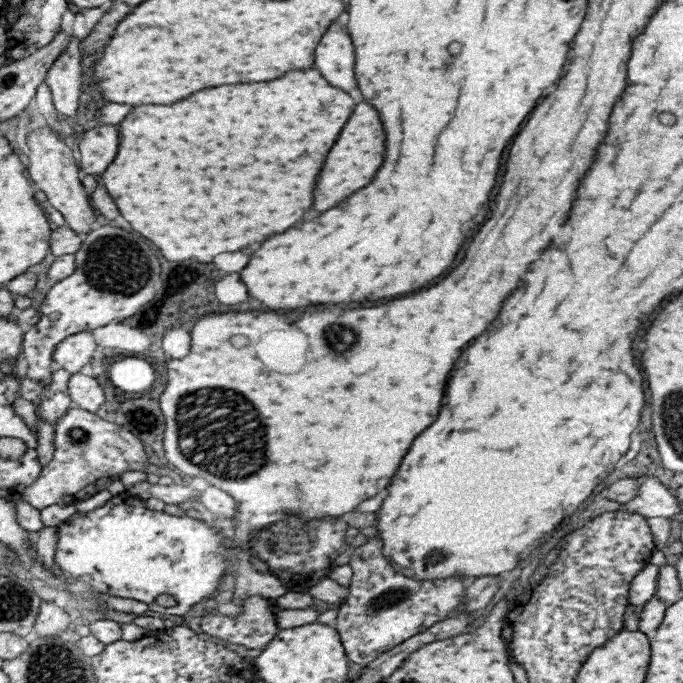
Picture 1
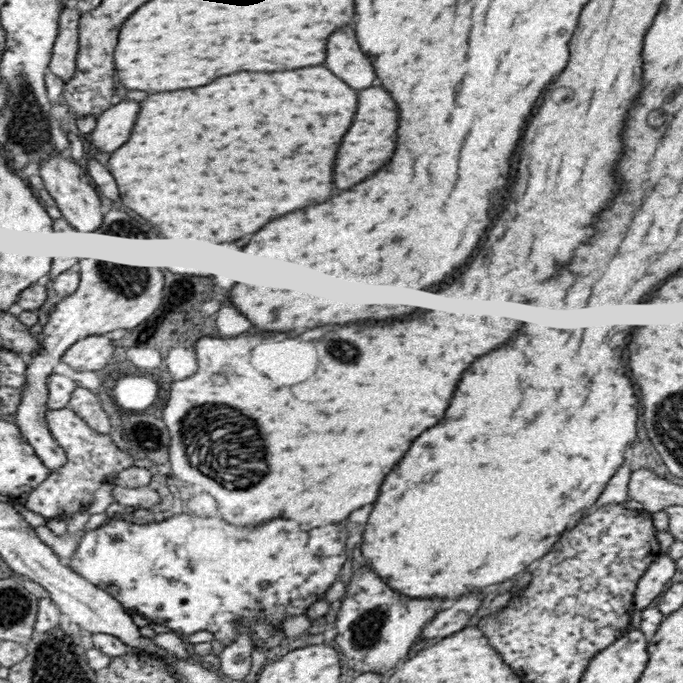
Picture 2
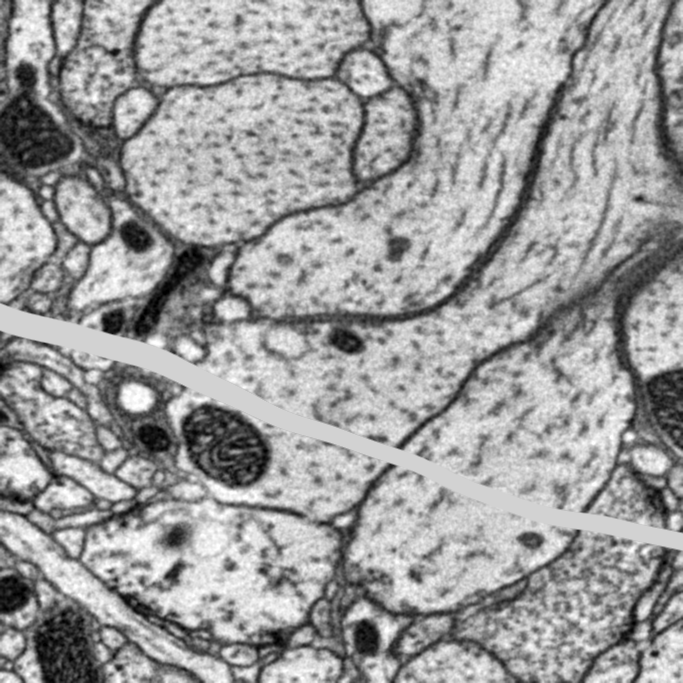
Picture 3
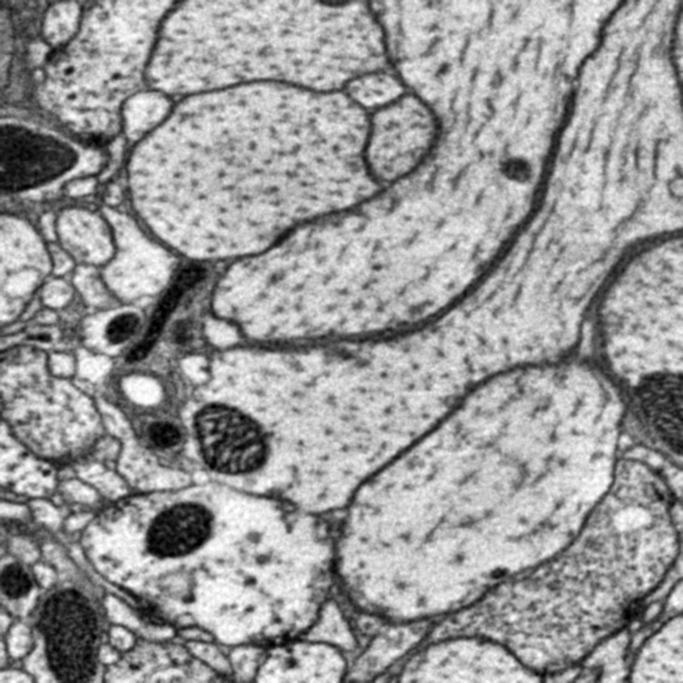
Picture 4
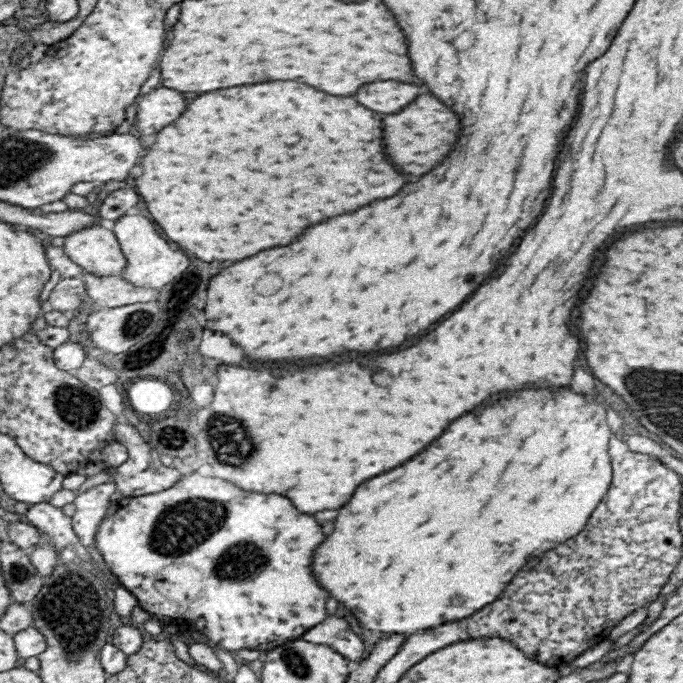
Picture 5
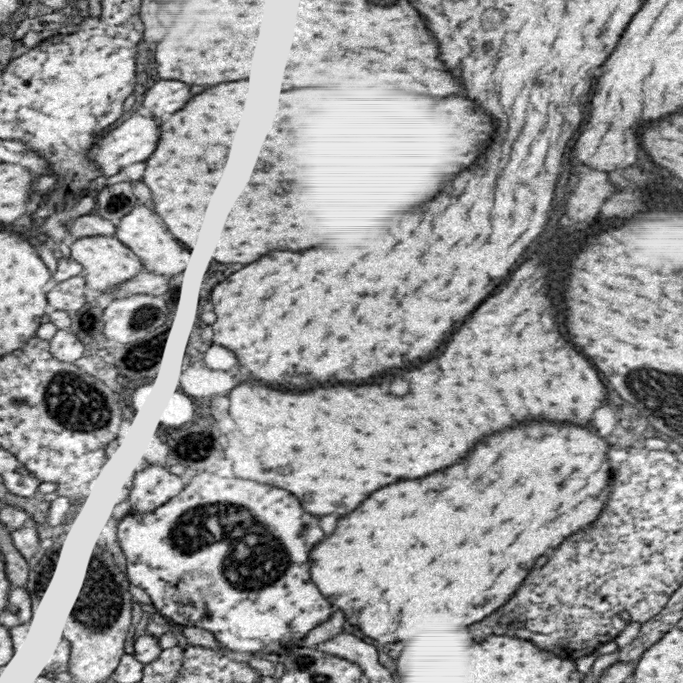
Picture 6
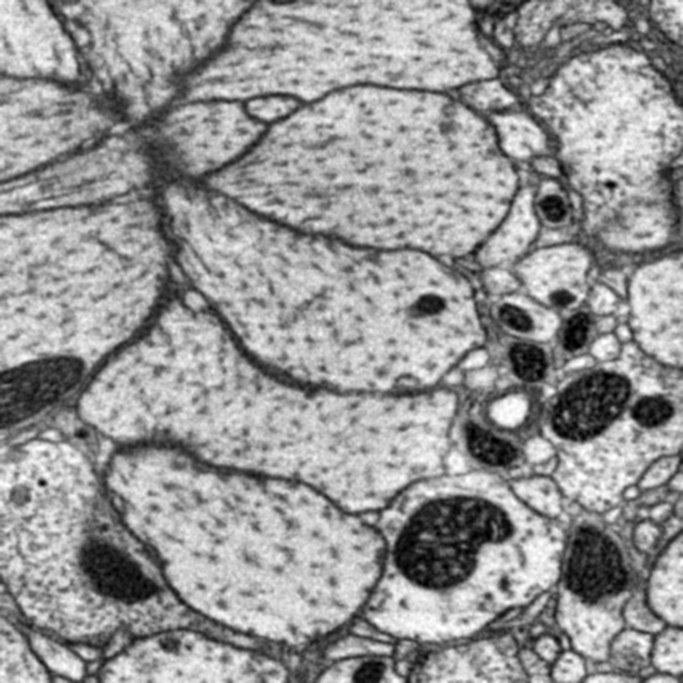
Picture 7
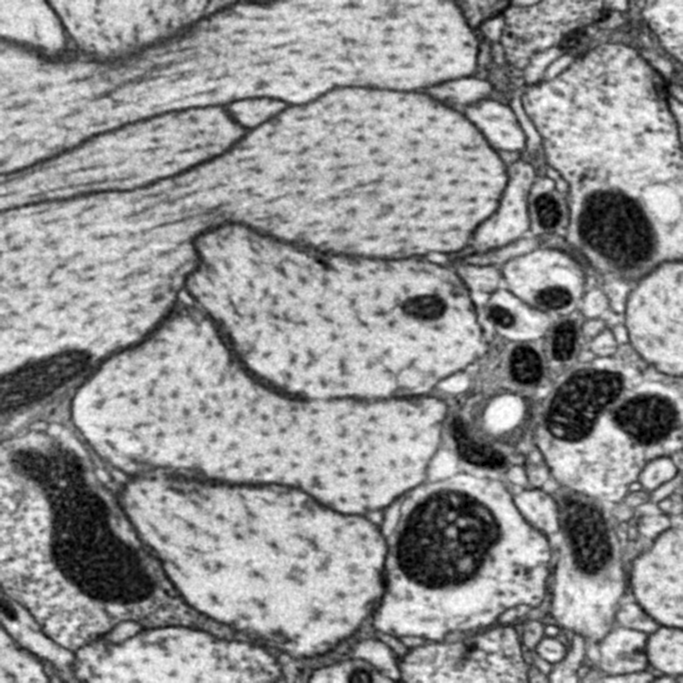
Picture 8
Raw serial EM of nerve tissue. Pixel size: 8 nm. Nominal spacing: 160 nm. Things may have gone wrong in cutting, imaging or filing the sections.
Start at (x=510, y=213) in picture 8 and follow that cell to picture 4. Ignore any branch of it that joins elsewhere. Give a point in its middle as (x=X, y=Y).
(x=141, y=267)

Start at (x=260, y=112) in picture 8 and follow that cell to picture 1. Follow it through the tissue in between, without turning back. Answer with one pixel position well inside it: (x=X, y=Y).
(x=333, y=58)

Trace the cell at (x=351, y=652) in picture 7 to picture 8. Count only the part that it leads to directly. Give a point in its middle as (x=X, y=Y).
(x=374, y=651)

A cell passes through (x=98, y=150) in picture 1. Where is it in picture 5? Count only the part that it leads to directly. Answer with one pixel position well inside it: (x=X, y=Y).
(x=156, y=108)

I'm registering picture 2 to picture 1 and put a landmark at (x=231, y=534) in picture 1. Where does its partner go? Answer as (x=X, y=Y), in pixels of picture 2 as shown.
(x=230, y=547)

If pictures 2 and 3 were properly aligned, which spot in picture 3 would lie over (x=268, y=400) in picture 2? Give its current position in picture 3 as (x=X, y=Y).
(x=272, y=379)

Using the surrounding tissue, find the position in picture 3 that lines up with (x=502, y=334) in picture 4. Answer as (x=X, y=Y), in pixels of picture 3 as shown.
(x=504, y=328)

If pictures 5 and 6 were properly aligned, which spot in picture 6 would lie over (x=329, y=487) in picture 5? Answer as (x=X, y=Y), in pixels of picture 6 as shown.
(x=340, y=492)

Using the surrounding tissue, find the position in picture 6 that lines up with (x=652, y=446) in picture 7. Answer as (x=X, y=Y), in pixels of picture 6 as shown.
(x=20, y=442)

